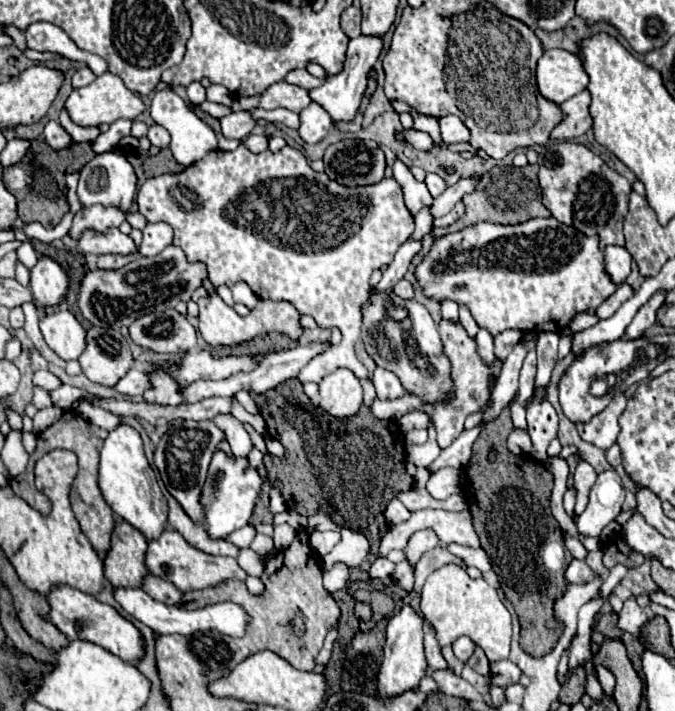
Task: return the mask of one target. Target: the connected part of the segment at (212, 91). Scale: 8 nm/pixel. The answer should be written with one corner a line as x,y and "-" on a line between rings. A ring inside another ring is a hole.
210,84
206,88
206,98
210,102
218,102
218,104
224,104
224,106
228,106
232,102
232,94
228,94
228,90
220,84

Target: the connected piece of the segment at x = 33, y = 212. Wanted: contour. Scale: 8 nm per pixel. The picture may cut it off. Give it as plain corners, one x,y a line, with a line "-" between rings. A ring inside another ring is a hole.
42,138
32,140
32,146
28,154
22,158
22,168
32,176
32,184
26,190
14,192
18,198
18,216
22,222
40,222
44,228
54,228
62,216
68,212
68,202
66,202
66,174
80,170
90,158
94,158
94,152
88,142
84,144
74,144
68,150
54,152

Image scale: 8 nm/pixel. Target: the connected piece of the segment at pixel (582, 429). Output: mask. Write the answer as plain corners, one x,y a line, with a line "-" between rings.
624,394
614,396
612,402
598,416
594,416
590,422
576,424
580,438
602,448
602,450
608,450
618,438
618,432
620,432
618,418
624,410
626,410
626,396

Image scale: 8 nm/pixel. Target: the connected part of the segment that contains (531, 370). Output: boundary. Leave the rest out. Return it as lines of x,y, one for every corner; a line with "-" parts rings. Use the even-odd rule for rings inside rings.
530,350
526,360
524,360
524,366
520,370
520,390
518,390
518,402
522,406
528,404
528,400
532,398
534,394
534,378
536,378
538,356
536,350

